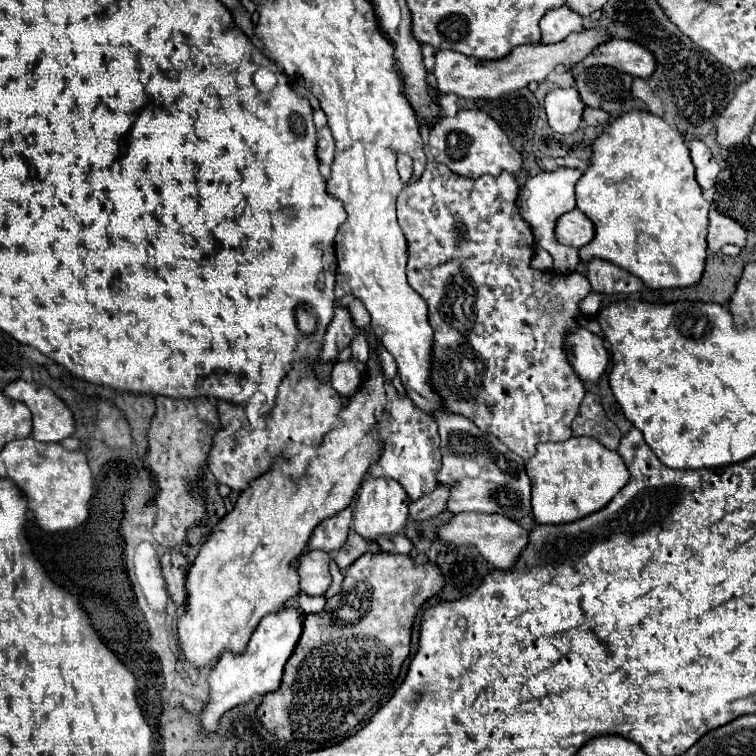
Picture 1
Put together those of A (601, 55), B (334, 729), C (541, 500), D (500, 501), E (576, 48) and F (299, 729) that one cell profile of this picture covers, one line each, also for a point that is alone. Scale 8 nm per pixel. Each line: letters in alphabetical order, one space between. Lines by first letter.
A
B F
C
D
E

